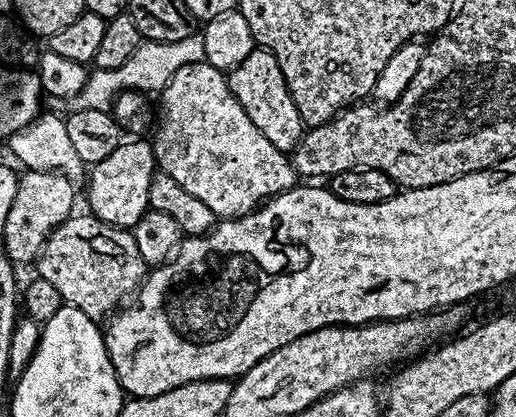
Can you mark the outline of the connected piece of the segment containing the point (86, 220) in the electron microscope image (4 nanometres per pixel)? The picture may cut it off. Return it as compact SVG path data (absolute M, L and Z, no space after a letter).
M73 214L66 222L52 230L43 250L40 251L40 259L34 264L34 268L40 271L37 272L39 279L52 283L58 294L62 294L64 303L78 306L82 314L97 322L103 321L109 315L108 304L116 300L115 294L108 289L108 280L114 279L115 276L124 280L128 276L129 282L136 286L141 283L146 272L145 265L139 259L119 260L116 257L131 257L134 248L128 242L115 244L114 241L108 240L108 232L110 233L110 225L102 222L97 216Z

